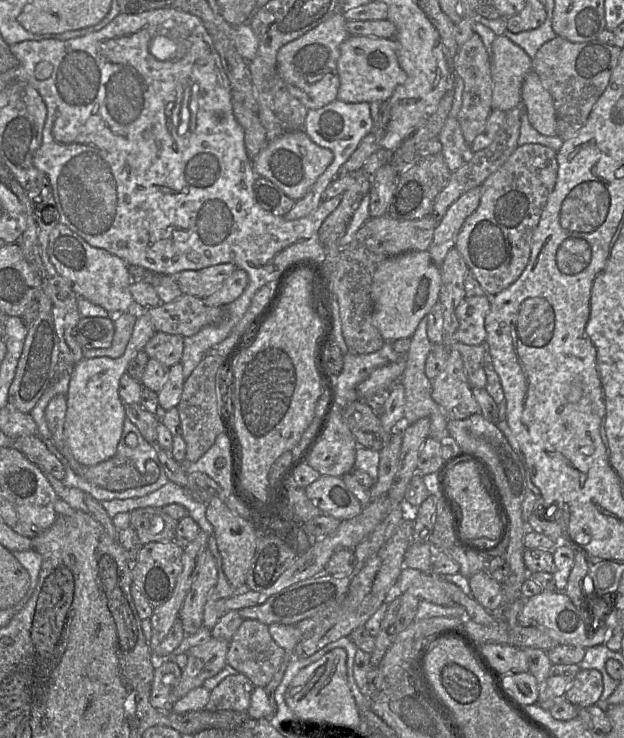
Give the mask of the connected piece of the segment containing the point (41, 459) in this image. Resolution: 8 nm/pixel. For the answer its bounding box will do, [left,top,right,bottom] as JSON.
[12,435,65,480]

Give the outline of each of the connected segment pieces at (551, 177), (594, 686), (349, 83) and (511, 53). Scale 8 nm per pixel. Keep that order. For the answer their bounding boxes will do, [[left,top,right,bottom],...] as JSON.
[[454,143,557,296],[564,669,603,708],[337,36,407,103],[492,35,533,111]]

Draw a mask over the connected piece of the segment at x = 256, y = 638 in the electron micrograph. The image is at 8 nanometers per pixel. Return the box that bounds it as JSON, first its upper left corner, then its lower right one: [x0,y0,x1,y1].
[226,620,286,687]

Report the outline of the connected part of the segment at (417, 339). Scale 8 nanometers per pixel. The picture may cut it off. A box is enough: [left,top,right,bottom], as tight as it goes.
[399,315,451,443]

